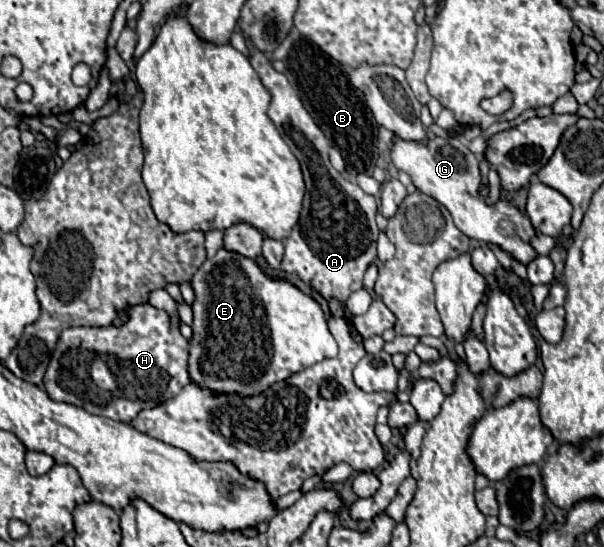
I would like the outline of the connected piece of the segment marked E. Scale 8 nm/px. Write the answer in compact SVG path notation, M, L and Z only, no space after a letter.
M219 248L213 258L207 258L191 278L195 300L193 310L193 338L189 340L189 378L215 394L259 396L271 384L289 378L325 358L337 356L337 342L327 330L325 314L317 300L299 290L287 280L269 278L253 258L241 256L233 250Z

